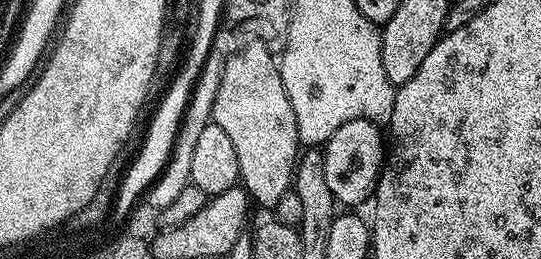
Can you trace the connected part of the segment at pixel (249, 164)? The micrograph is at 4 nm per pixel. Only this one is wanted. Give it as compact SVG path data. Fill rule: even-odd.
M255 46L259 47L241 48L238 55L229 56L221 66L211 121L221 125L229 141L233 141L243 190L254 202L256 199L261 206L274 209L283 194L292 190L301 144L297 117L293 117L279 64L267 46Z

